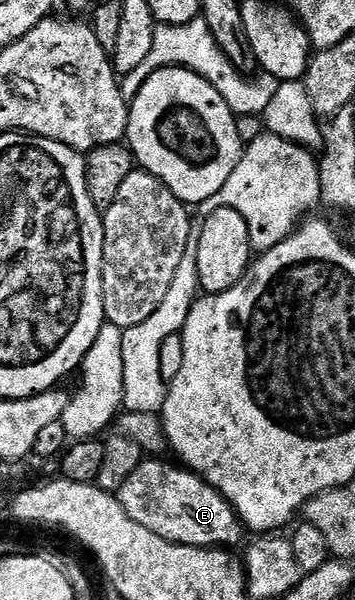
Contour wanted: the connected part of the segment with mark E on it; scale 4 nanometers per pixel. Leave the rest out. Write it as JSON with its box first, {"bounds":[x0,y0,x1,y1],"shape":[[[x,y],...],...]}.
{"bounds":[118,459,246,549],"shape":[[[146,459],[130,475],[130,479],[123,482],[118,490],[118,500],[125,511],[138,523],[150,531],[165,537],[167,541],[174,541],[179,545],[197,545],[203,549],[213,547],[236,547],[246,534],[246,526],[240,519],[231,502],[227,500],[212,485],[209,485],[203,477],[199,477],[187,467],[179,464],[167,465],[164,459]]]}

